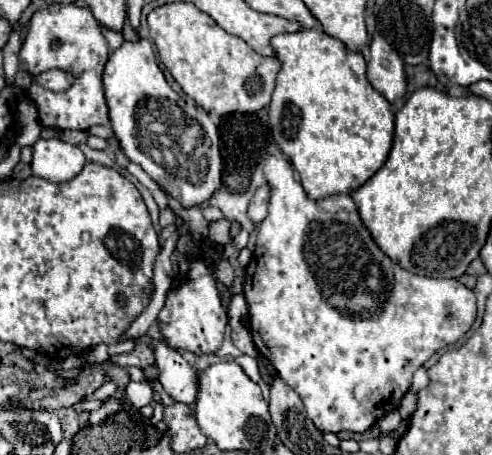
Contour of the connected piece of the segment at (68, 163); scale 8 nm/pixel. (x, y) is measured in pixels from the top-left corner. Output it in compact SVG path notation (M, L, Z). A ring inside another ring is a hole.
M38 138L32 146L32 174L40 176L50 182L66 182L72 180L82 166L86 164L86 158L82 150L74 144L62 142L60 138Z

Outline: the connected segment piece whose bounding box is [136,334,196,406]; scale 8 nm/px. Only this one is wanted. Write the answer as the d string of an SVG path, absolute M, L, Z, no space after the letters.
M148 334L138 336L136 344L146 344L154 350L156 366L160 370L158 382L162 388L176 400L188 406L196 404L196 370L178 354L176 350L168 348L162 340L156 340Z

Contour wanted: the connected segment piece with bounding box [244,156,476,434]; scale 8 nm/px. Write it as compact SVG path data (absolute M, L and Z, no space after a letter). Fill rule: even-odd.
M268 156L266 166L264 166L264 174L266 174L268 184L272 186L272 196L270 196L268 216L260 222L260 232L258 232L254 256L252 256L250 264L246 266L246 274L244 274L244 298L248 302L250 332L252 332L254 346L258 348L258 354L262 354L266 360L272 362L272 366L276 368L280 378L300 394L300 398L306 406L306 412L308 412L308 418L314 422L314 426L320 432L338 434L338 432L346 430L346 432L362 434L368 428L372 428L374 422L378 422L382 416L398 410L404 394L408 392L408 388L412 384L414 372L432 354L436 354L440 348L446 348L448 344L458 342L472 328L472 324L476 320L476 294L470 288L466 288L460 280L426 278L426 276L418 276L418 274L412 274L412 272L400 268L394 260L390 260L378 248L370 230L364 226L364 222L358 214L356 202L352 200L350 194L338 194L338 196L330 196L326 200L316 200L316 202L310 200L302 188L302 184L294 180L292 166L286 160L280 160L276 156Z

